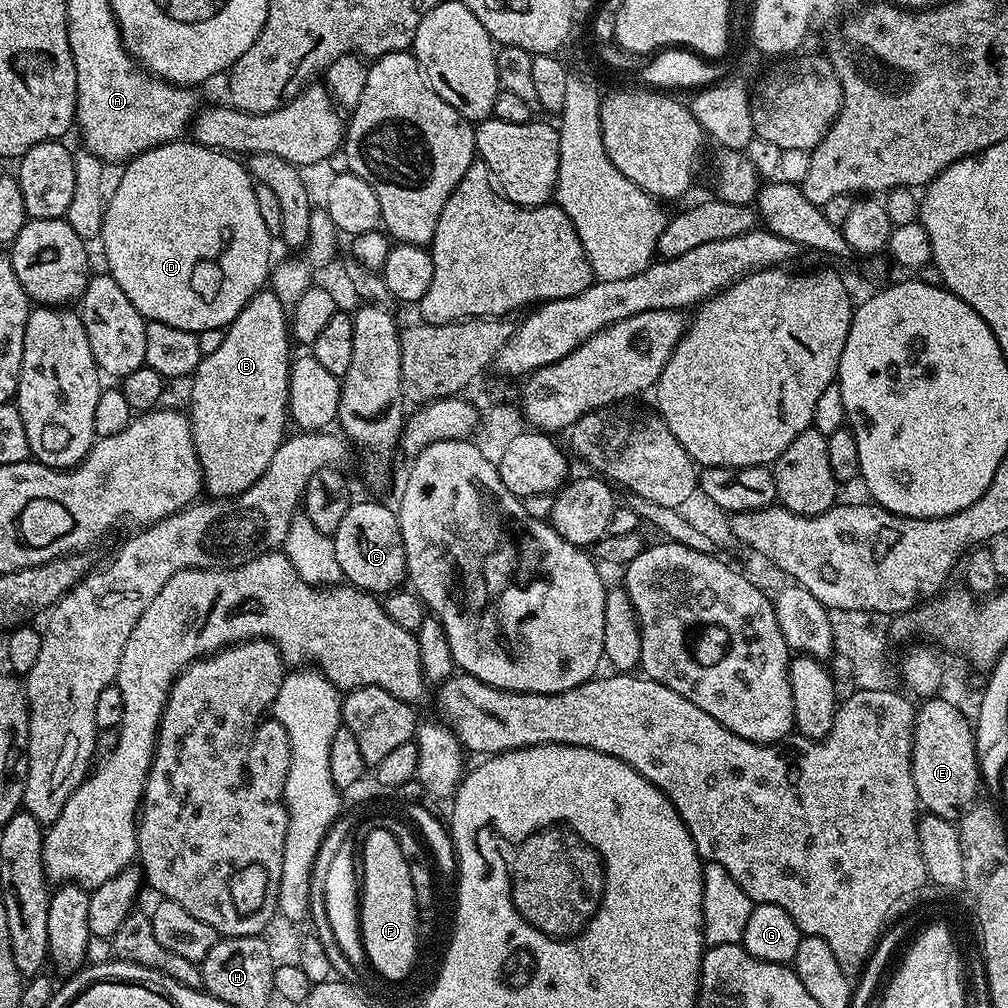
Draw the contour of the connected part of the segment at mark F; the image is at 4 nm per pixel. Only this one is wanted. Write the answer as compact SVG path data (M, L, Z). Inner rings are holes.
M369 828L364 836L364 858L362 854L362 895L359 897L361 938L381 970L399 974L417 967L418 933L412 929L416 891L410 878L410 866L406 858L402 858L402 850L398 842L394 842L394 834L385 828Z

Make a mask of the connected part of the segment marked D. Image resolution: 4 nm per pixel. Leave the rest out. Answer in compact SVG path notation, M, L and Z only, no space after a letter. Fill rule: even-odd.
M181 138L146 150L123 165L124 173L121 174L112 196L110 192L104 206L104 221L98 244L104 247L104 260L108 263L107 275L112 276L114 282L118 282L118 286L122 286L126 298L134 302L134 310L141 312L145 321L166 322L166 326L178 326L178 330L197 334L215 328L226 329L246 304L254 298L256 292L265 287L270 276L268 259L272 256L274 236L266 230L266 222L262 222L262 214L258 211L256 184L248 173L247 167L236 160L239 159L235 155L221 152L219 148L207 148L191 138Z

